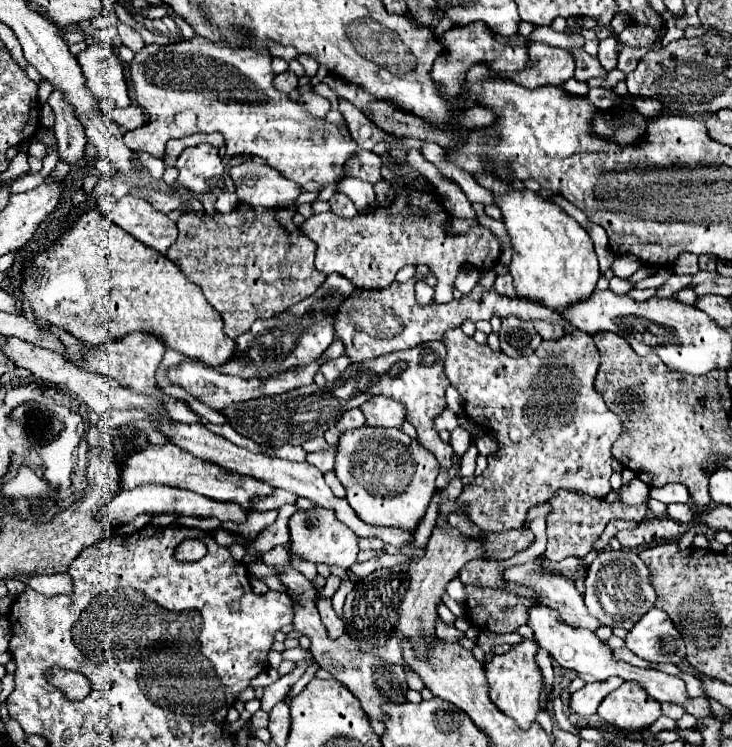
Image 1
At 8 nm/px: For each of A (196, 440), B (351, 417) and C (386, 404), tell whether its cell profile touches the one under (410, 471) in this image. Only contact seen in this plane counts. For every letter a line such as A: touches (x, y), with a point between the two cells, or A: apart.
A: touches (371, 523)
B: touches (353, 428)
C: touches (382, 426)

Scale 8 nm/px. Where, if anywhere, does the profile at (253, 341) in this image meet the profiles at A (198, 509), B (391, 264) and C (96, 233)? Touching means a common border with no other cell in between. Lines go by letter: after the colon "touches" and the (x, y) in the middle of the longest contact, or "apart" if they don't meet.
A: apart
B: touches (342, 276)
C: touches (230, 356)

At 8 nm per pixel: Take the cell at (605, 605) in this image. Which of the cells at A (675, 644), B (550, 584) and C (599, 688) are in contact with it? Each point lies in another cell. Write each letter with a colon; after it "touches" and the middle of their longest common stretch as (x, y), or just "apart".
A: touches (641, 617)
B: touches (590, 612)
C: apart

